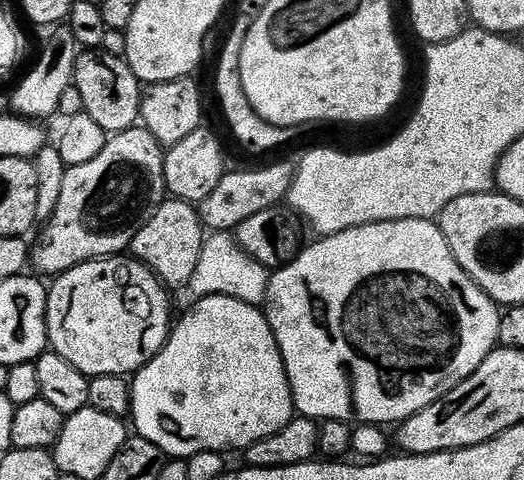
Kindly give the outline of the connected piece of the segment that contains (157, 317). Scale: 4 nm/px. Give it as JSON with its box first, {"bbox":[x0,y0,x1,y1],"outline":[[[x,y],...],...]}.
{"bbox":[45,254,171,376],"outline":[[[131,254],[101,256],[98,260],[84,260],[82,264],[71,266],[66,272],[56,273],[52,280],[53,285],[50,283],[45,293],[45,335],[48,347],[52,351],[58,352],[63,358],[67,358],[67,362],[71,362],[71,366],[75,366],[75,370],[79,370],[85,376],[98,376],[99,374],[119,374],[120,376],[125,376],[126,374],[132,374],[138,368],[145,365],[165,344],[171,327],[169,300],[165,297],[167,289],[162,284],[161,279],[142,260],[136,260]]]}

